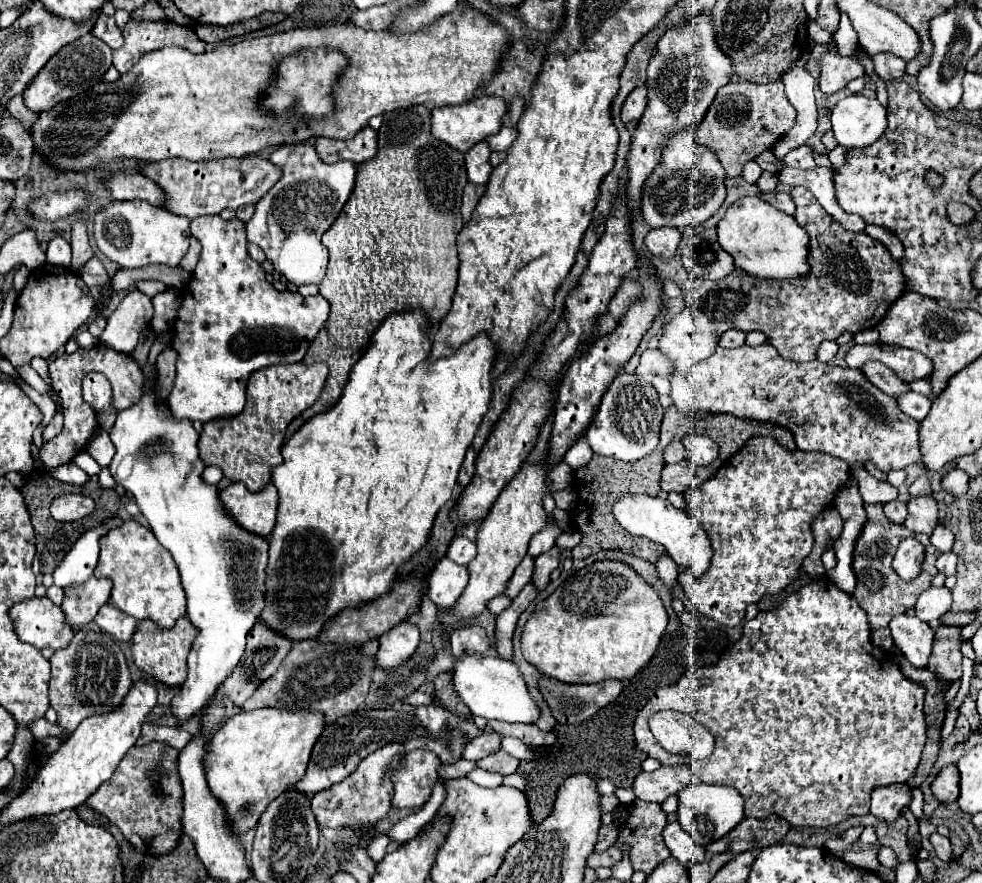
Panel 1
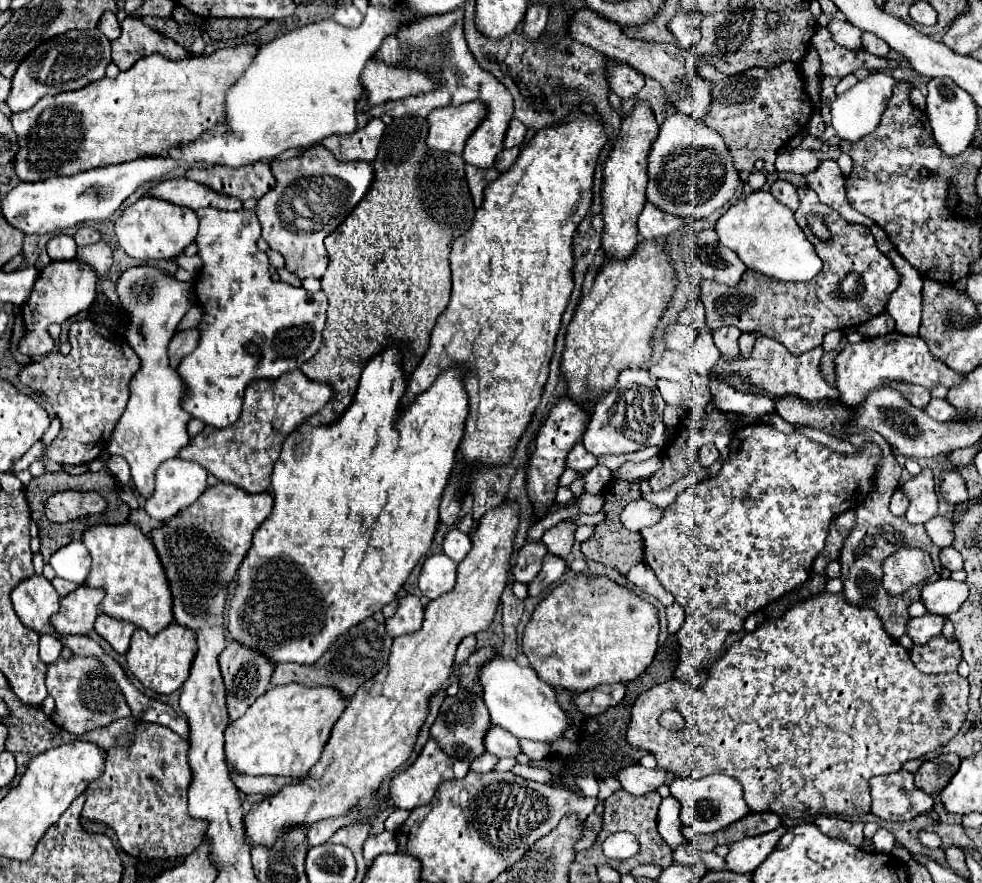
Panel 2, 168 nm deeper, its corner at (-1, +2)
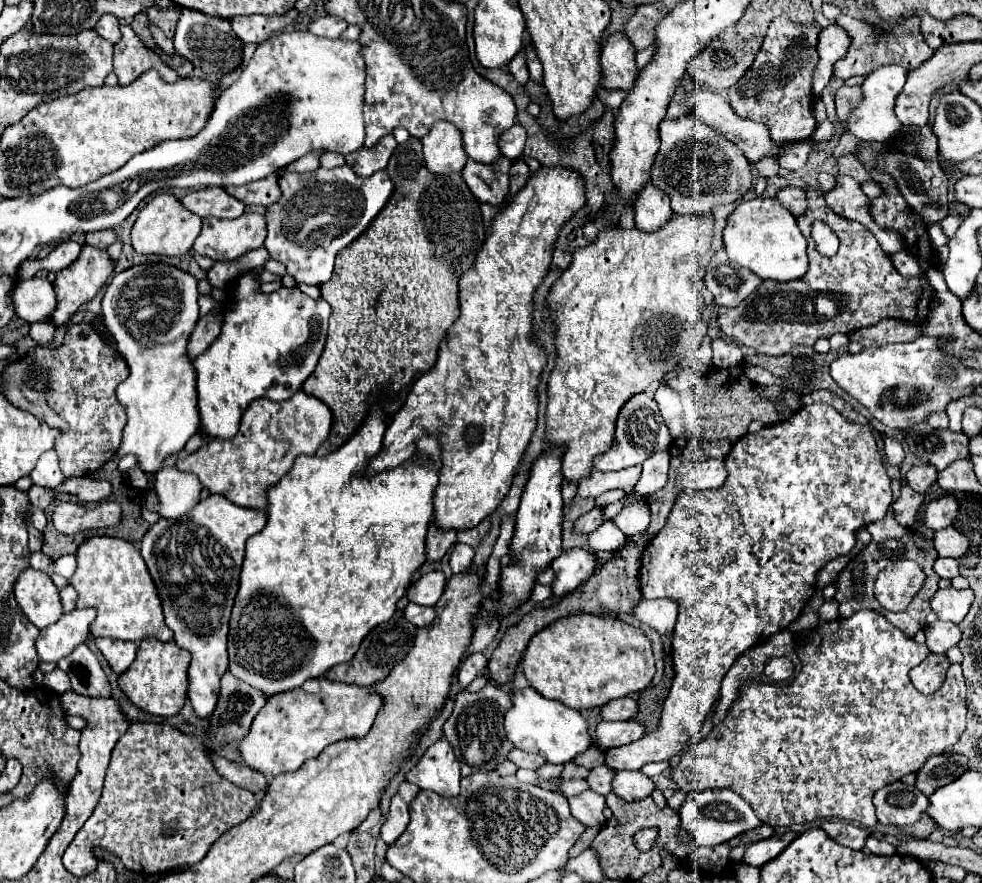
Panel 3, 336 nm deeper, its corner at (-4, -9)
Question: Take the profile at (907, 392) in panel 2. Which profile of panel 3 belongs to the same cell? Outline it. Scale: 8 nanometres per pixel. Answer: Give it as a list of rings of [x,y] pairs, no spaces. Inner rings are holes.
[[[933,411],[927,415],[927,423],[935,429],[947,429],[949,427],[949,421],[947,421],[947,415],[945,411]]]

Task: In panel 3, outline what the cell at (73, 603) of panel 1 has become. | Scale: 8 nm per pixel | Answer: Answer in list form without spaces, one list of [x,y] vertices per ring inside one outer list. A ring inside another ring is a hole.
[[[95,607],[89,609],[73,609],[71,613],[61,615],[55,625],[41,629],[37,637],[37,651],[41,661],[53,661],[67,657],[73,649],[85,643],[91,637],[91,623],[95,621]]]

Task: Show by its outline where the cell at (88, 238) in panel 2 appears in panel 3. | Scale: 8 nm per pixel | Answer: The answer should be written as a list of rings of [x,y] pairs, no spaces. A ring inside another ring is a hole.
[[[107,229],[107,231],[95,231],[95,233],[87,233],[87,245],[97,247],[97,249],[107,249],[111,243],[115,241],[115,231]]]

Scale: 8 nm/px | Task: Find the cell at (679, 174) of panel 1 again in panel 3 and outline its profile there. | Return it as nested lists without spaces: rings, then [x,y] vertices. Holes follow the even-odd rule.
[[[693,115],[661,121],[659,127],[661,147],[651,169],[651,183],[671,199],[673,213],[697,215],[707,213],[719,205],[729,205],[745,197],[751,189],[751,163],[735,147],[735,143],[723,139],[699,123]]]

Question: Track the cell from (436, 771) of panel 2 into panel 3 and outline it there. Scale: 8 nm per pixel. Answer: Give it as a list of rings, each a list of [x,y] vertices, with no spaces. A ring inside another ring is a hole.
[[[445,739],[433,743],[419,763],[407,773],[409,783],[443,797],[459,795],[459,779],[459,761]]]

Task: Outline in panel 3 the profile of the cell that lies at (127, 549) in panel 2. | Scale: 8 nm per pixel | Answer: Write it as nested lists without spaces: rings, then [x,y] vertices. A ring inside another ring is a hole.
[[[91,537],[77,551],[77,571],[71,585],[79,593],[77,607],[97,607],[97,619],[91,623],[93,637],[111,637],[125,641],[143,641],[155,637],[173,639],[165,625],[161,599],[141,557],[139,545],[117,537]]]

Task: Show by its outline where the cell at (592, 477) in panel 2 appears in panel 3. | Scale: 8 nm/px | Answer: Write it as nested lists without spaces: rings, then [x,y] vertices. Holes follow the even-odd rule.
[[[637,393],[621,407],[619,417],[617,417],[615,441],[609,451],[605,451],[593,459],[593,467],[599,471],[619,471],[625,467],[641,465],[653,453],[669,449],[669,445],[671,445],[671,435],[669,435],[667,425],[663,423],[663,417],[659,413],[655,399],[649,393]]]

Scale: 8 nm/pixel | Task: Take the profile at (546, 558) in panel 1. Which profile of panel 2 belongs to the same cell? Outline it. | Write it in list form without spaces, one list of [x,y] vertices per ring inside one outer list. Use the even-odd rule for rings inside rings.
[[[564,520],[556,526],[552,526],[550,530],[544,532],[542,536],[542,542],[546,544],[548,552],[554,554],[554,556],[560,556],[560,558],[566,558],[570,554],[570,548],[574,544],[574,532],[576,532],[576,524],[570,522],[570,520]]]

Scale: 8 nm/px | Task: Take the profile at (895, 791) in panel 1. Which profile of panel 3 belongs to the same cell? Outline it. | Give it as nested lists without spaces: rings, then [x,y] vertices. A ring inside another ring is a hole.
[[[903,781],[885,785],[873,797],[877,807],[877,819],[883,825],[915,825],[929,807],[929,799],[915,789],[915,785],[905,785]]]

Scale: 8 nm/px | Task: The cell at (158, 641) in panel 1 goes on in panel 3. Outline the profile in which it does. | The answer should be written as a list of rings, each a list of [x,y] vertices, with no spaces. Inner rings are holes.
[[[143,639],[137,649],[137,657],[131,663],[131,667],[119,677],[119,685],[123,693],[143,711],[155,713],[155,715],[177,715],[187,699],[187,669],[189,669],[191,653],[177,647],[177,643],[171,641],[159,641],[159,639]]]

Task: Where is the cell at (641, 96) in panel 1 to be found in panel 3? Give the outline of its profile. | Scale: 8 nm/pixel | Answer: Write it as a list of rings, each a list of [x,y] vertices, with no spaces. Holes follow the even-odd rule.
[[[623,33],[609,37],[607,45],[601,51],[601,83],[599,87],[609,91],[629,93],[637,81],[635,67],[635,49]]]

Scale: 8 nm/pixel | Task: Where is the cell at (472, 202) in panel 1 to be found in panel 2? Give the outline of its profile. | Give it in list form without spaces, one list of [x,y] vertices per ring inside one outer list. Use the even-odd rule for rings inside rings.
[[[466,164],[466,180],[474,198],[474,206],[478,208],[484,200],[484,188],[496,180],[500,176],[500,172],[492,166],[492,168],[476,168],[472,164]]]

